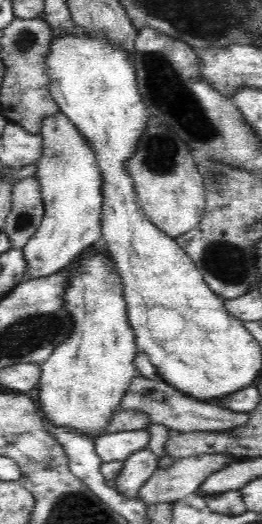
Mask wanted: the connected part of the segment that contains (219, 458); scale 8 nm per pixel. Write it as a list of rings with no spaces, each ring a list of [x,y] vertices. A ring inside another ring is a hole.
[[[204,453],[198,456],[189,456],[179,458],[172,466],[161,470],[157,468],[153,475],[145,481],[145,485],[139,491],[139,499],[146,504],[175,502],[183,499],[200,489],[202,483],[216,471],[227,467],[231,462],[239,461],[240,459],[233,454],[208,454]]]

